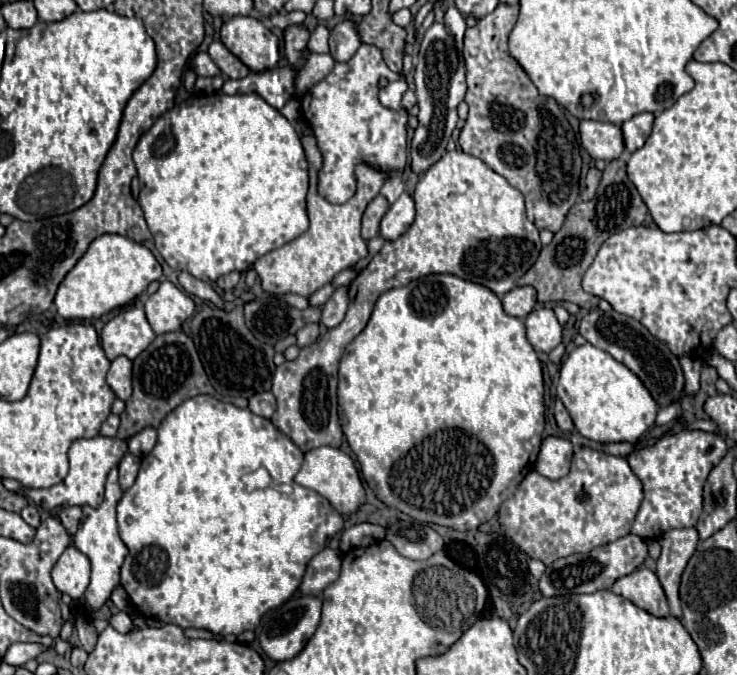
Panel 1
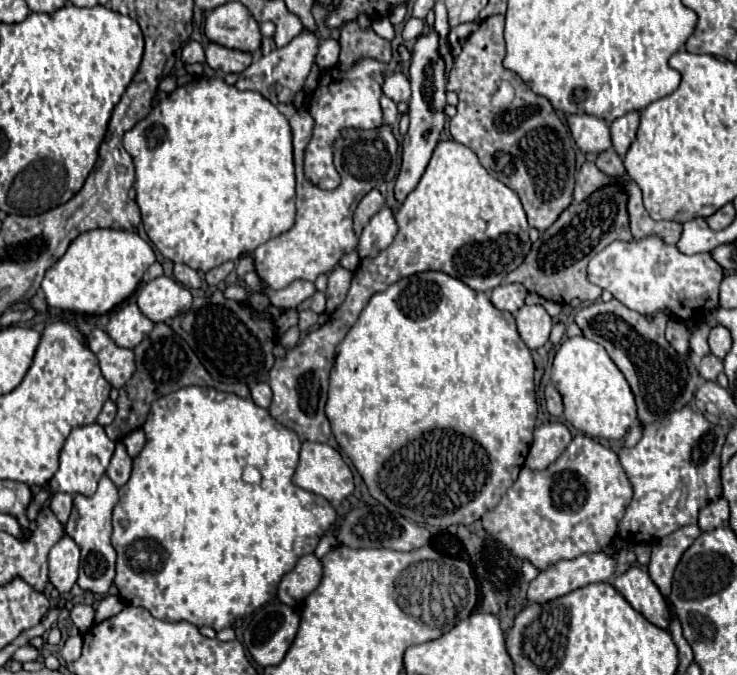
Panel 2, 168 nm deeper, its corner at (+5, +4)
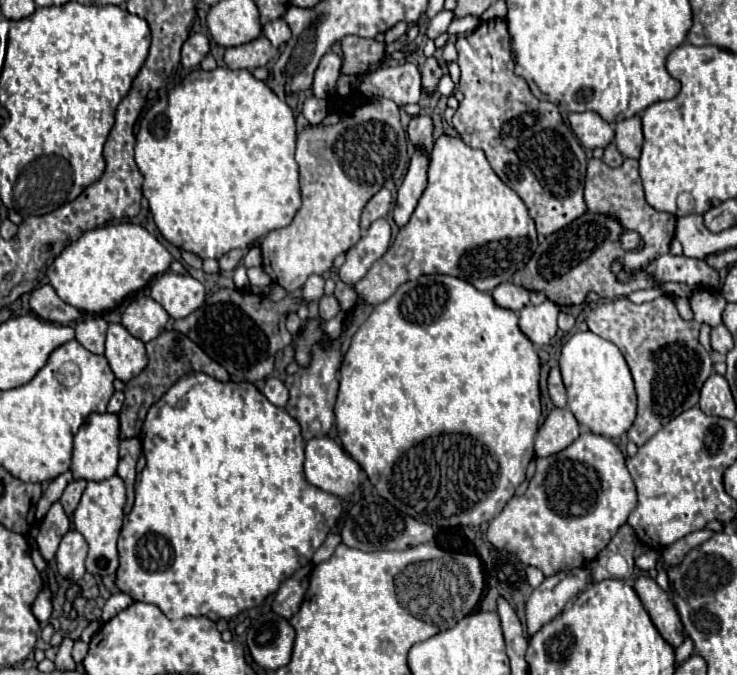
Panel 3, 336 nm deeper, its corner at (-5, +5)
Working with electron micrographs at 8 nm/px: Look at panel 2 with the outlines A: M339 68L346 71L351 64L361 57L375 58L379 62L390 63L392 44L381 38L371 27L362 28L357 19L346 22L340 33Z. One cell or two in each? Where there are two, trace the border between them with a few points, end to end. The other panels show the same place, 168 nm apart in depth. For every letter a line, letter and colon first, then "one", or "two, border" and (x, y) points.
A: one

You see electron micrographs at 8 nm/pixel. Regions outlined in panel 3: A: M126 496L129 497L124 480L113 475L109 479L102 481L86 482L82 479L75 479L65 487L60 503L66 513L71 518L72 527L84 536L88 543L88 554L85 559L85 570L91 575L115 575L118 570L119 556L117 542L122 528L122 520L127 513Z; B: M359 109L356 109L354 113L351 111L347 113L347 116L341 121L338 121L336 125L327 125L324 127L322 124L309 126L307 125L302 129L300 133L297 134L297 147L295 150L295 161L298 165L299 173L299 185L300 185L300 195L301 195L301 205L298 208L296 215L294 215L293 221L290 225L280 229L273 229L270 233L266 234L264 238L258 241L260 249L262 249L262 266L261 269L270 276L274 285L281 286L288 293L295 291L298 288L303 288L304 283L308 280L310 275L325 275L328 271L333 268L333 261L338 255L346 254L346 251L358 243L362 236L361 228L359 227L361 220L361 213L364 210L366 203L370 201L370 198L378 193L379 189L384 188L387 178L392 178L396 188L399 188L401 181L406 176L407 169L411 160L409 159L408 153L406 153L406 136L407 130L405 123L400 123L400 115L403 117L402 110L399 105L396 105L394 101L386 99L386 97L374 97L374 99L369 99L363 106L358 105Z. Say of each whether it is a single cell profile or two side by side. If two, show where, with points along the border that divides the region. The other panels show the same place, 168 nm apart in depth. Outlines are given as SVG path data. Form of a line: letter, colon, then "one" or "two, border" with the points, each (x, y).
A: two, border (87, 482), (79, 500), (71, 517)
B: one

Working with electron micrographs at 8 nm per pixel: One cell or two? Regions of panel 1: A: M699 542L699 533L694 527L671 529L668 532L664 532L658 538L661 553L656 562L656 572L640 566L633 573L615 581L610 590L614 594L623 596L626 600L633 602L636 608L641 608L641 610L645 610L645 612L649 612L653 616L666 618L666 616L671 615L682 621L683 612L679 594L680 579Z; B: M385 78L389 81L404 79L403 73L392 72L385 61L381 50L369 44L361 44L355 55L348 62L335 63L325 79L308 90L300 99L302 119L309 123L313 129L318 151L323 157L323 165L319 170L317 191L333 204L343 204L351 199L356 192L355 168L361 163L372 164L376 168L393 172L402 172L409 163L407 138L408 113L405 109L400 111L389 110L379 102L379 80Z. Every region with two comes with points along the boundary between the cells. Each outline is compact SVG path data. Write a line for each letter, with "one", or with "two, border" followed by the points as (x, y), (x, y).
A: two, border (656, 572), (665, 594), (670, 614)
B: one

